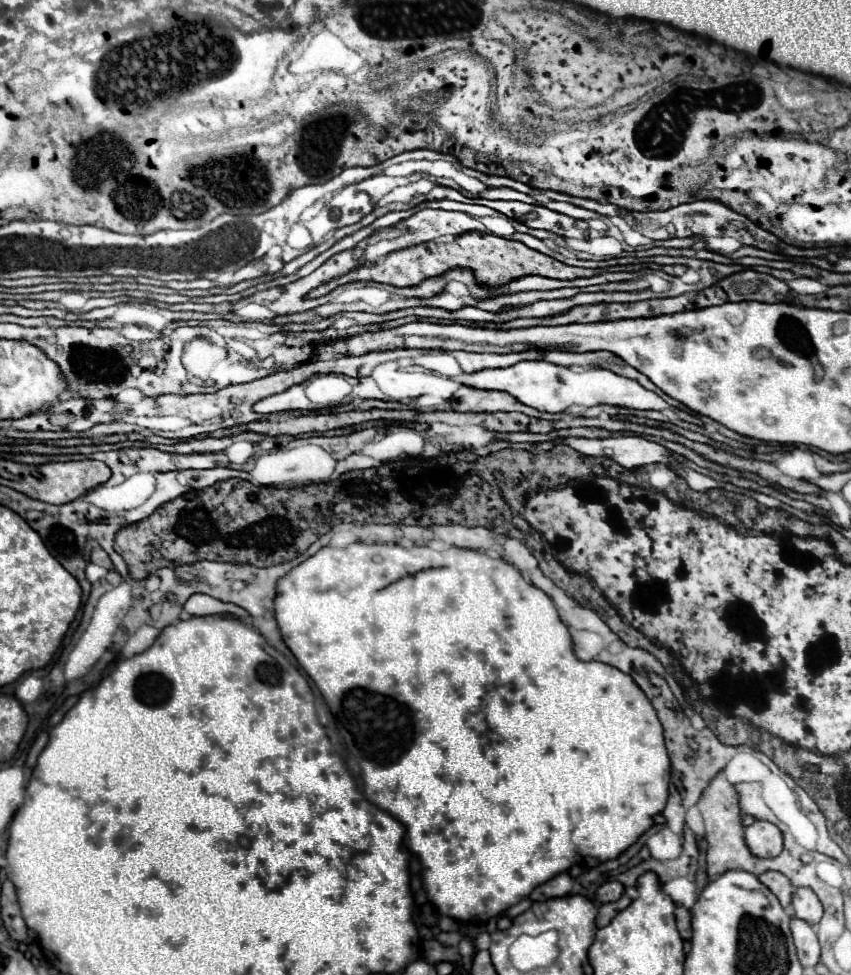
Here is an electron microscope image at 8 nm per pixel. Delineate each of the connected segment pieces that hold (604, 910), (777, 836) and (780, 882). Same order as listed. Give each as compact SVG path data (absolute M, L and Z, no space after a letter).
M623 895L623 897L621 897L619 901L615 901L615 903L605 903L605 905L601 905L601 907L599 907L599 915L597 915L597 919L595 919L597 929L605 927L605 925L607 925L619 911L627 909L629 903L631 903L631 899L629 899L627 895Z
M755 821L745 829L745 843L755 857L777 857L783 849L781 831L767 821Z
M767 871L767 873L759 875L759 881L769 887L769 891L779 899L781 907L789 907L791 905L791 897L793 897L793 889L795 887L791 885L791 881L783 873Z

